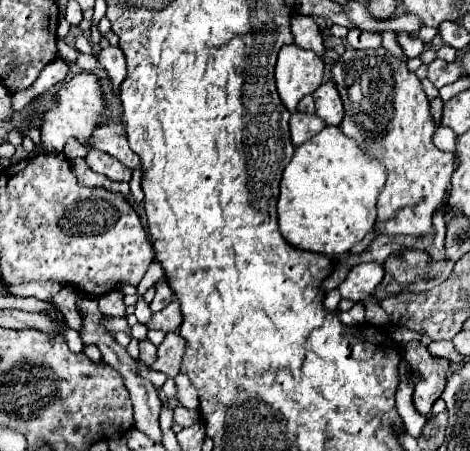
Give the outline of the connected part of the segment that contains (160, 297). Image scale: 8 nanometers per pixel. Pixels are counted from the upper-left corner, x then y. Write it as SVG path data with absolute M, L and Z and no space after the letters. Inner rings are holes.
M164 278L158 280L154 286L156 286L156 294L154 294L154 300L152 300L152 304L150 304L150 310L152 310L152 312L164 310L164 308L174 300L174 292L170 290L170 286L168 286L168 282L166 282Z

